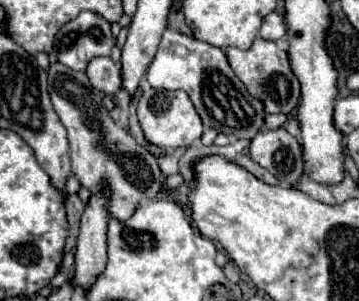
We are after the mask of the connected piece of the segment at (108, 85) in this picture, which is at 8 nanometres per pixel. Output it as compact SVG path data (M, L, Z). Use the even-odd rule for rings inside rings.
M95 57L87 67L87 77L105 95L115 95L121 87L121 69L109 57Z

